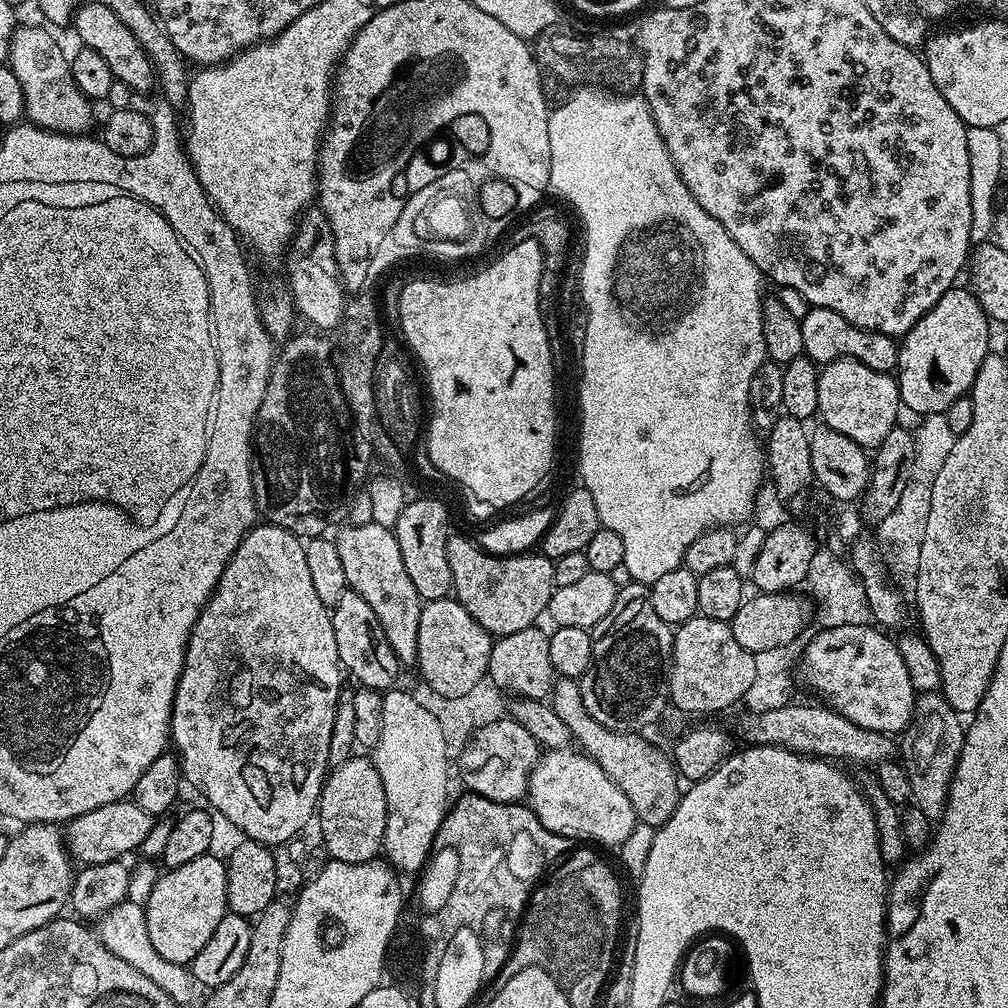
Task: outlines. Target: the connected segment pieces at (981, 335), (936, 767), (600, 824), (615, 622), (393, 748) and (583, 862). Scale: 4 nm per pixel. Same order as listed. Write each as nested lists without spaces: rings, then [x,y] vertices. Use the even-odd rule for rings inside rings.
[[[954,286],[922,318],[918,318],[915,326],[899,341],[900,353],[896,363],[895,378],[900,385],[900,402],[905,409],[917,412],[917,417],[945,413],[948,407],[958,398],[969,395],[972,383],[978,374],[978,366],[982,366],[982,358],[990,351],[988,345],[988,315],[982,310],[978,298],[967,287]]]
[[[939,691],[921,692],[916,698],[916,709],[912,720],[902,733],[898,752],[906,774],[910,778],[910,790],[914,807],[922,810],[926,818],[939,821],[946,810],[948,788],[956,773],[956,763],[964,745],[966,724],[961,713],[955,712]]]
[[[571,747],[553,748],[541,755],[528,779],[527,803],[538,818],[538,822],[546,826],[546,830],[564,836],[570,842],[584,840],[580,842],[619,846],[622,842],[626,842],[626,838],[630,838],[630,830],[634,830],[637,826],[634,806],[630,806],[630,798],[622,794],[620,787],[604,773],[602,766],[598,766],[591,756],[584,755],[580,750],[572,751]]]
[[[628,582],[616,593],[616,601],[610,614],[600,624],[592,627],[592,665],[586,669],[580,681],[580,701],[594,722],[615,732],[643,733],[669,707],[668,673],[666,665],[672,655],[673,625],[662,622],[654,614],[654,606],[648,601],[650,588],[646,584]]]
[[[393,686],[383,693],[383,697],[382,734],[378,736],[378,742],[370,752],[372,765],[378,770],[378,778],[382,778],[382,790],[386,790],[388,813],[382,852],[393,869],[401,873],[416,871],[419,873],[427,865],[434,851],[436,835],[450,807],[450,799],[448,800],[450,749],[446,738],[442,736],[438,719],[412,696],[411,691],[403,692],[400,686]]]
[[[588,846],[581,848],[584,848],[581,852],[565,855],[551,869],[552,877],[550,872],[547,879],[533,887],[528,907],[518,920],[512,953],[508,961],[494,972],[501,986],[506,986],[506,982],[514,978],[512,972],[518,974],[518,970],[528,968],[530,952],[548,952],[548,958],[562,958],[564,962],[570,960],[578,966],[574,970],[578,970],[576,974],[580,978],[564,991],[567,999],[572,992],[592,992],[593,1002],[601,1003],[602,993],[614,968],[616,939],[620,936],[620,880],[598,853],[591,852],[596,850]]]

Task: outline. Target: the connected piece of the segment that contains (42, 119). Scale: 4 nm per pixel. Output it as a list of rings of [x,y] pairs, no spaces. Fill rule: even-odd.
[[[17,27],[9,42],[6,63],[24,95],[24,116],[38,128],[78,136],[89,131],[92,124],[93,101],[78,90],[72,77],[69,57],[60,44],[44,28]]]

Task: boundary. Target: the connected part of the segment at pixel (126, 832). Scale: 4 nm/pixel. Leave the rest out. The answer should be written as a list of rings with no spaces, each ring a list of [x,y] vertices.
[[[131,800],[107,803],[86,814],[67,821],[64,828],[65,847],[72,858],[81,865],[102,865],[104,862],[127,857],[127,853],[137,851],[155,824],[155,817],[142,810]]]

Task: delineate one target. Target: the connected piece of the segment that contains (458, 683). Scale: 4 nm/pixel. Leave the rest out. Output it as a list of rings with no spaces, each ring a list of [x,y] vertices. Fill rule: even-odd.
[[[455,598],[427,601],[418,618],[418,654],[415,667],[420,668],[419,679],[429,684],[430,690],[446,698],[461,698],[482,678],[488,675],[490,650],[494,638]]]

